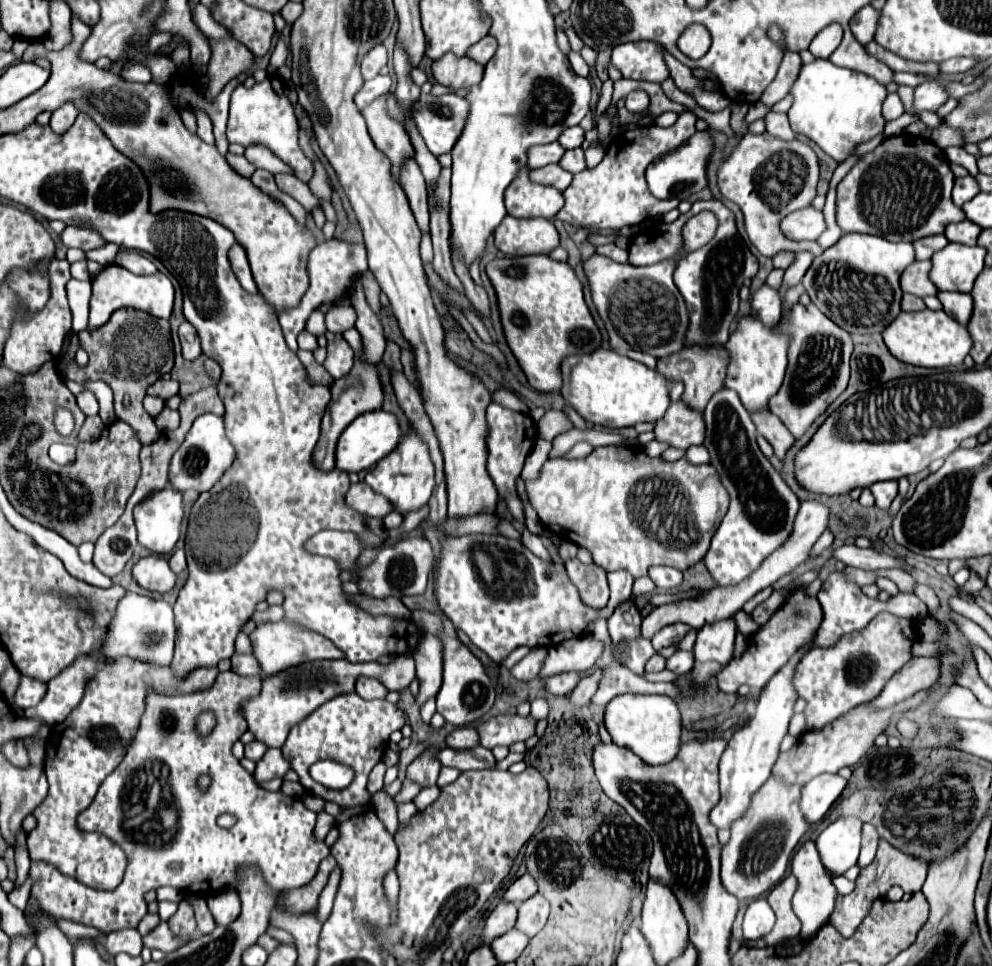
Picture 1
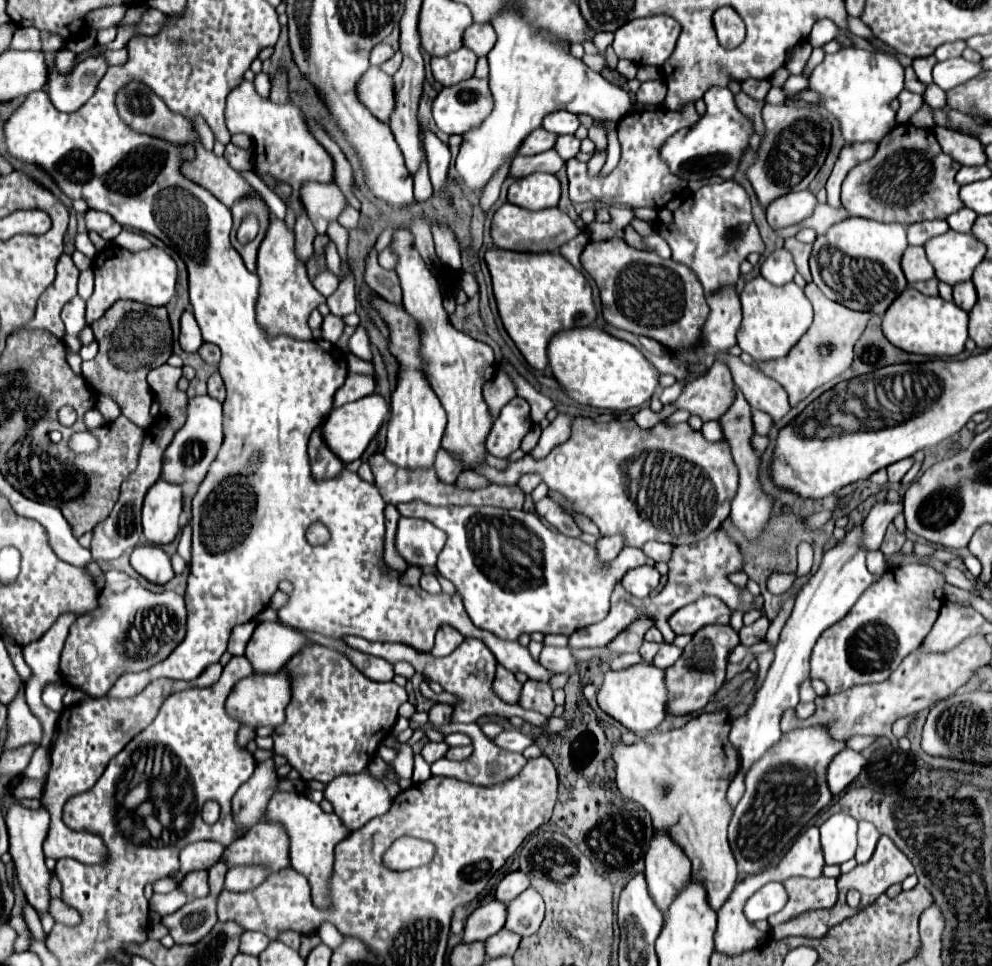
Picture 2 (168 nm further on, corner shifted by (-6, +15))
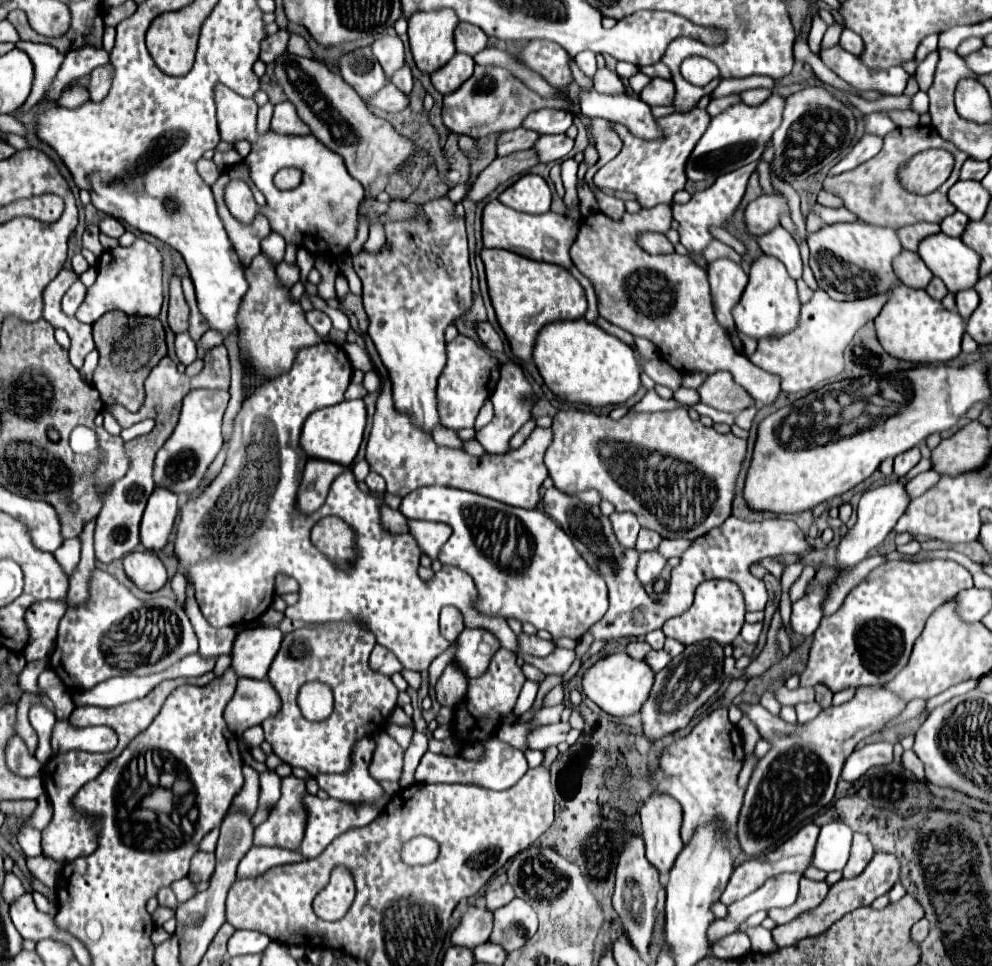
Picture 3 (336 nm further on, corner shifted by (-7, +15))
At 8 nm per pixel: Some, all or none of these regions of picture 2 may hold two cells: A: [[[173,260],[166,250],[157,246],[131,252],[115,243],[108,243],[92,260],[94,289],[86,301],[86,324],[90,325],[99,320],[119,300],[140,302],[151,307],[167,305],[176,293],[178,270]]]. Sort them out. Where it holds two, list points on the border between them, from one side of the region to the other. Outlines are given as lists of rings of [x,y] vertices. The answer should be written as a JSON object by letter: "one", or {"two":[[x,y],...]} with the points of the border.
{"A":"one"}

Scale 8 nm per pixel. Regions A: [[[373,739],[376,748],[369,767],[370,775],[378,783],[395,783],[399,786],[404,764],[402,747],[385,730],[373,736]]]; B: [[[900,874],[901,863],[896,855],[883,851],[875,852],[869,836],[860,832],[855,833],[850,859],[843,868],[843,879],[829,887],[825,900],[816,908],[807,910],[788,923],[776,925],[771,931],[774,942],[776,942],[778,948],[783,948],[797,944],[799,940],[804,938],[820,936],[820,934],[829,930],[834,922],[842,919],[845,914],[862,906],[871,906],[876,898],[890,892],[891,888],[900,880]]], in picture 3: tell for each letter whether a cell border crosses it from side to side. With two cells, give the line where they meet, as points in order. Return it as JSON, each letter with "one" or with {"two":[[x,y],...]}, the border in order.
{"A":"one","B":{"two":[[875,852],[859,873],[854,877],[843,879]]}}

